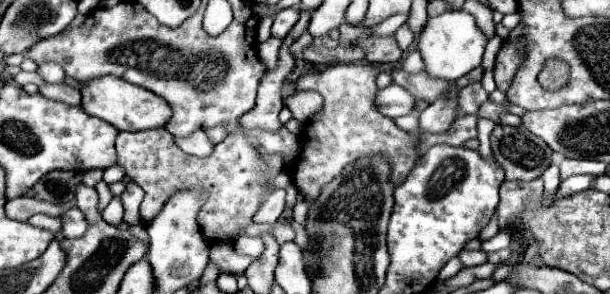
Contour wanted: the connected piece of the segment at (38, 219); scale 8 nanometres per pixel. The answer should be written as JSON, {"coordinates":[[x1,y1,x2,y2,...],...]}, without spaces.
{"coordinates":[[37,214,37,216,31,216,27,220,31,226,37,226,37,228,43,228,43,230,49,230,53,234,57,234,61,230,61,220,59,218,51,218,51,216,45,216,45,214]]}

